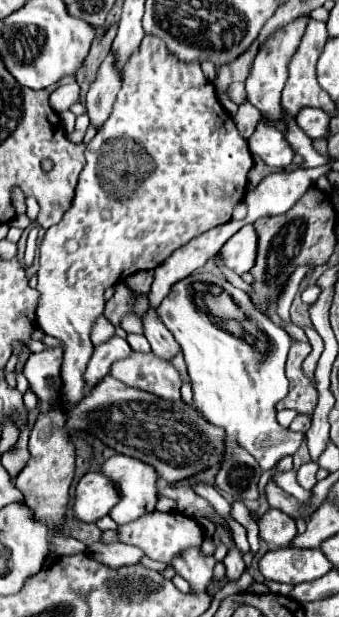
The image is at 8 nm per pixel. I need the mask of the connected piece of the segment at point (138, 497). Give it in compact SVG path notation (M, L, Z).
M113 455L109 457L105 463L103 463L103 473L115 481L117 489L119 489L119 495L121 495L121 501L119 505L109 513L113 517L113 521L117 525L125 525L125 523L131 523L135 519L139 519L141 515L145 513L151 513L155 511L155 505L157 505L157 499L159 499L159 493L157 493L157 471L139 461L139 459L133 459L133 457L127 457L127 455Z

